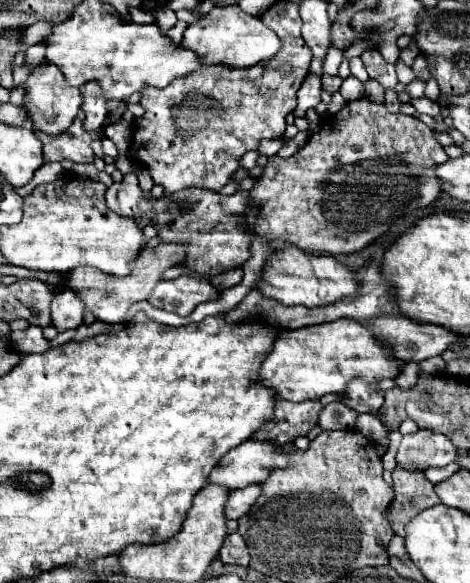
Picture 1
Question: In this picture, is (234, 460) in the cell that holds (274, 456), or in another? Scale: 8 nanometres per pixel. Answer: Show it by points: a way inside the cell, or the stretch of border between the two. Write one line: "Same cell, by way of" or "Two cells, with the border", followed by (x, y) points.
Same cell, by way of (254, 456)

